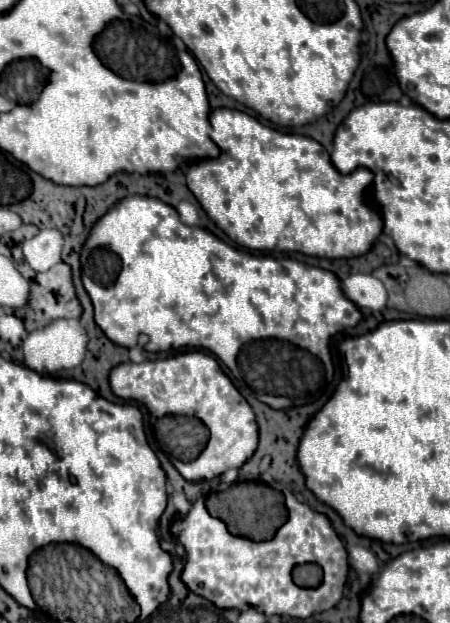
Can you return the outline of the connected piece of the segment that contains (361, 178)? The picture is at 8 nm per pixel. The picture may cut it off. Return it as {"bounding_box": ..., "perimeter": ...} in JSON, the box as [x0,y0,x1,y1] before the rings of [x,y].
{"bounding_box":[184,109,382,259],"perimeter":[[[212,109],[210,125],[210,137],[220,147],[220,157],[188,165],[184,171],[186,185],[208,217],[234,243],[256,251],[298,251],[326,259],[358,257],[372,247],[382,231],[382,219],[380,213],[364,201],[364,191],[372,185],[372,173],[368,169],[342,175],[336,171],[328,151],[318,141],[306,135],[280,133],[238,109]]]}

